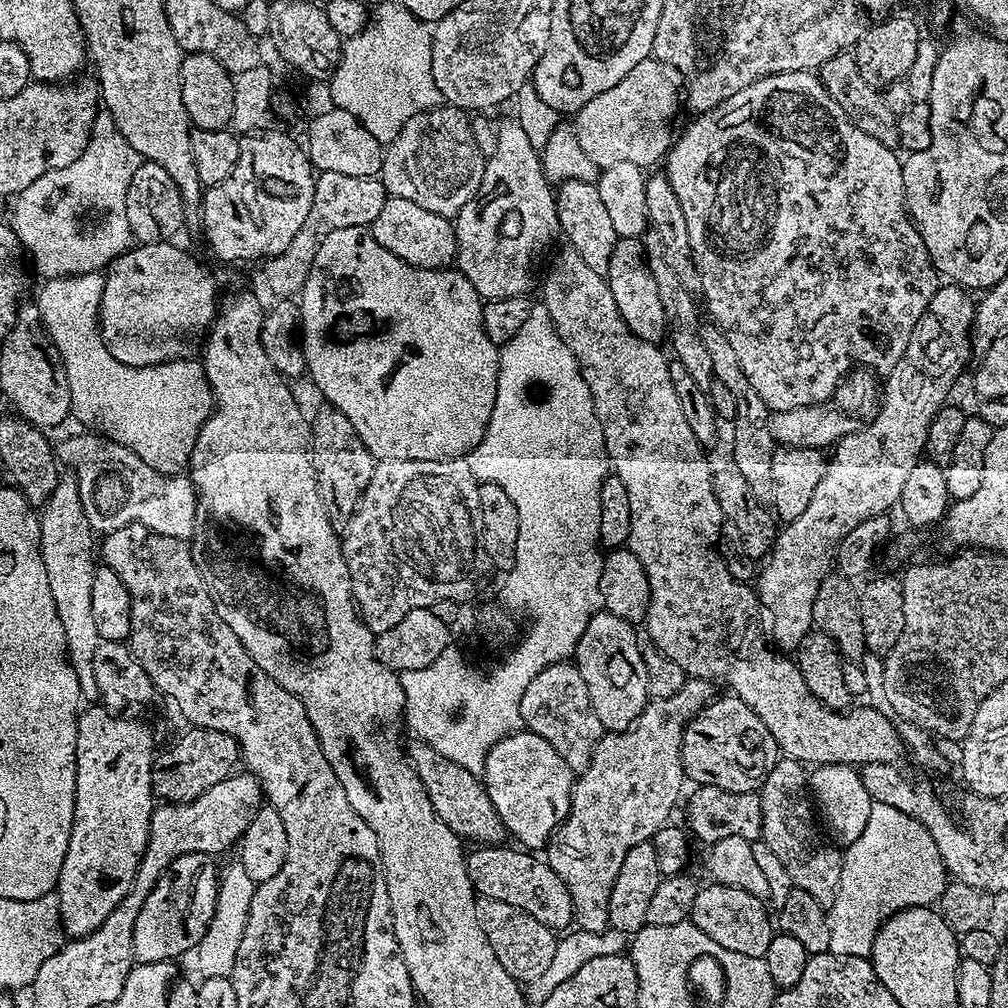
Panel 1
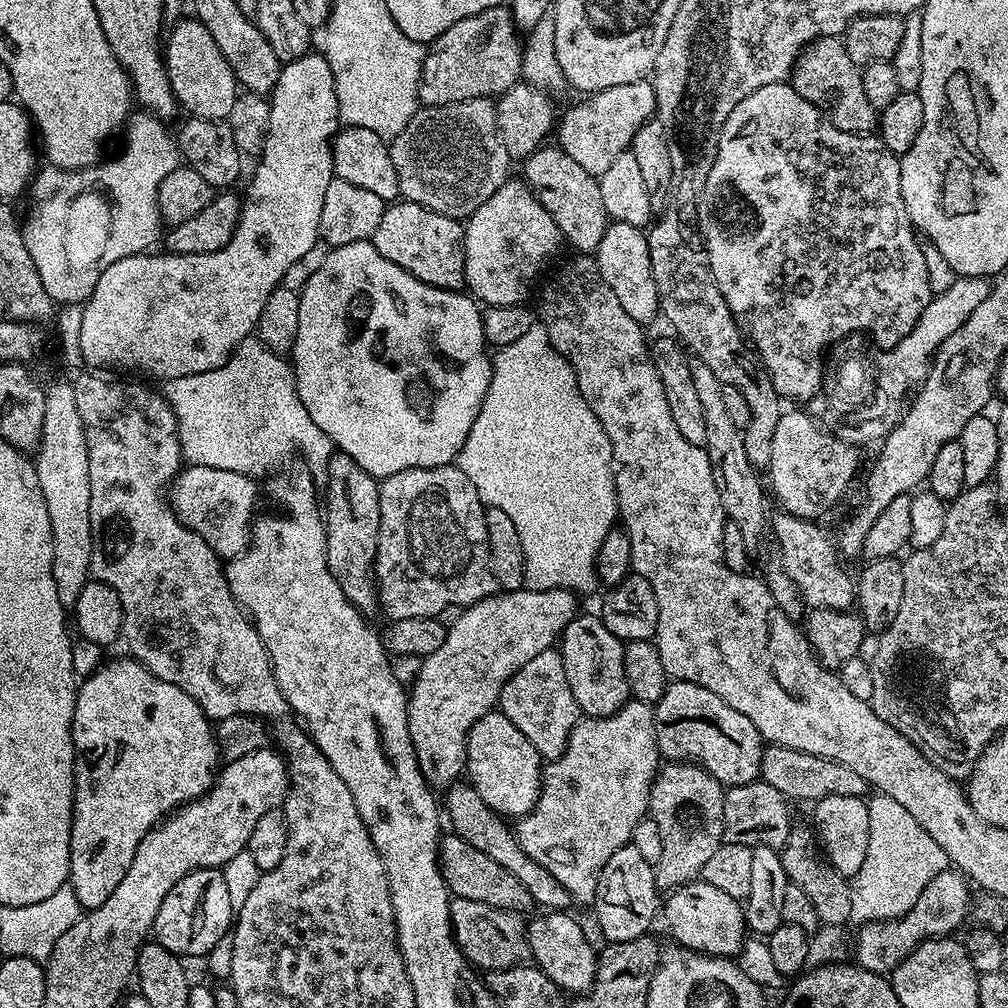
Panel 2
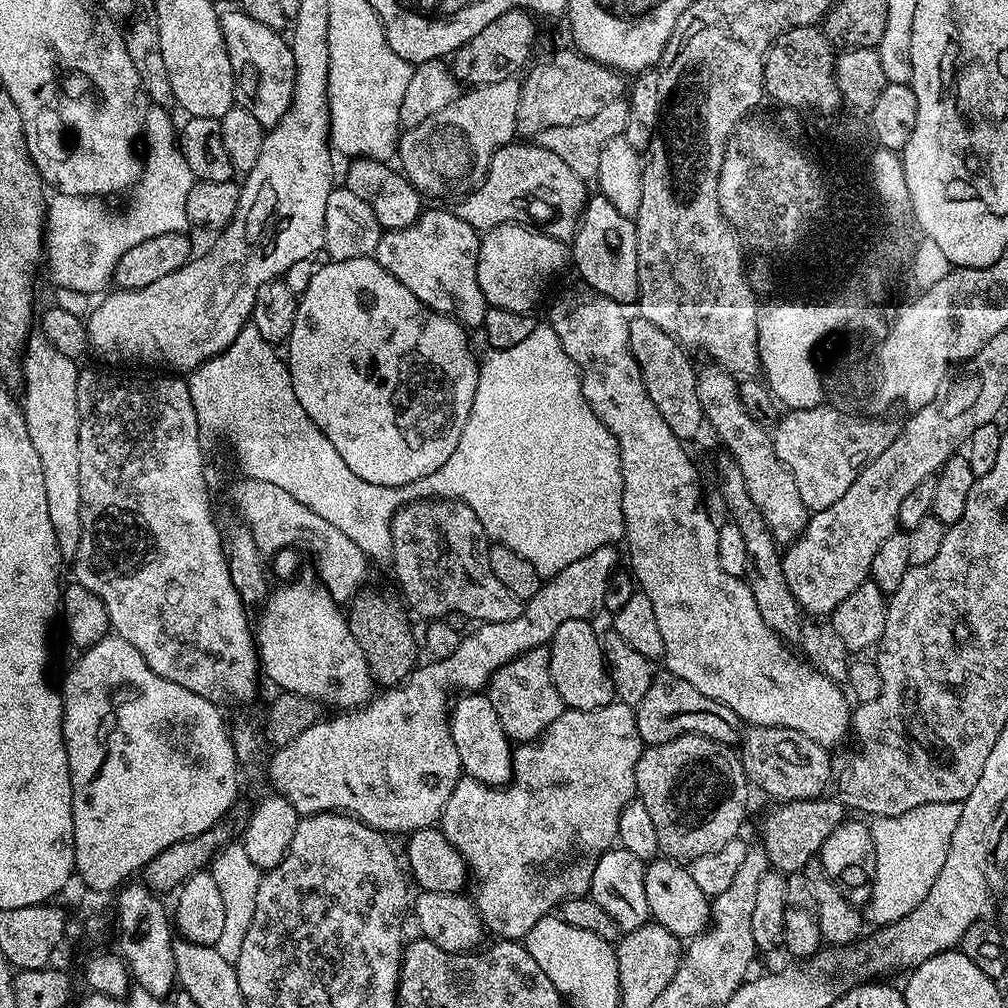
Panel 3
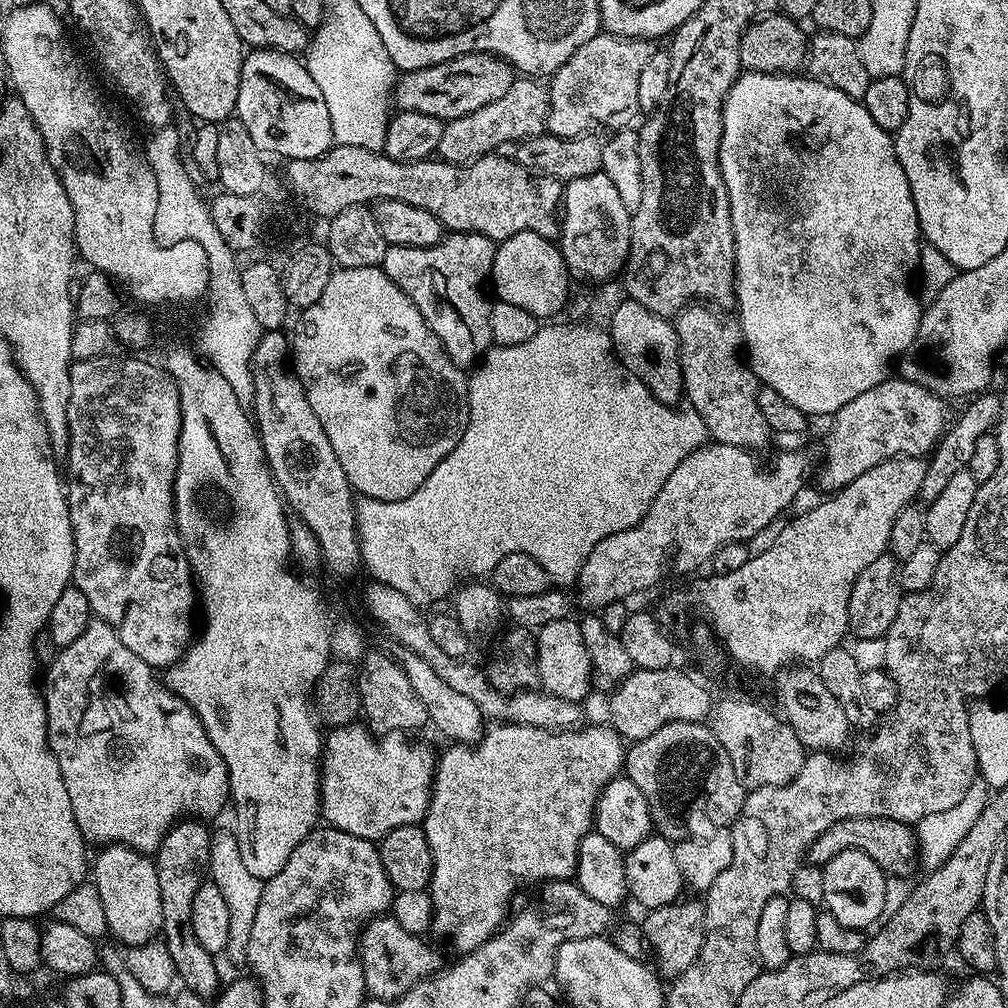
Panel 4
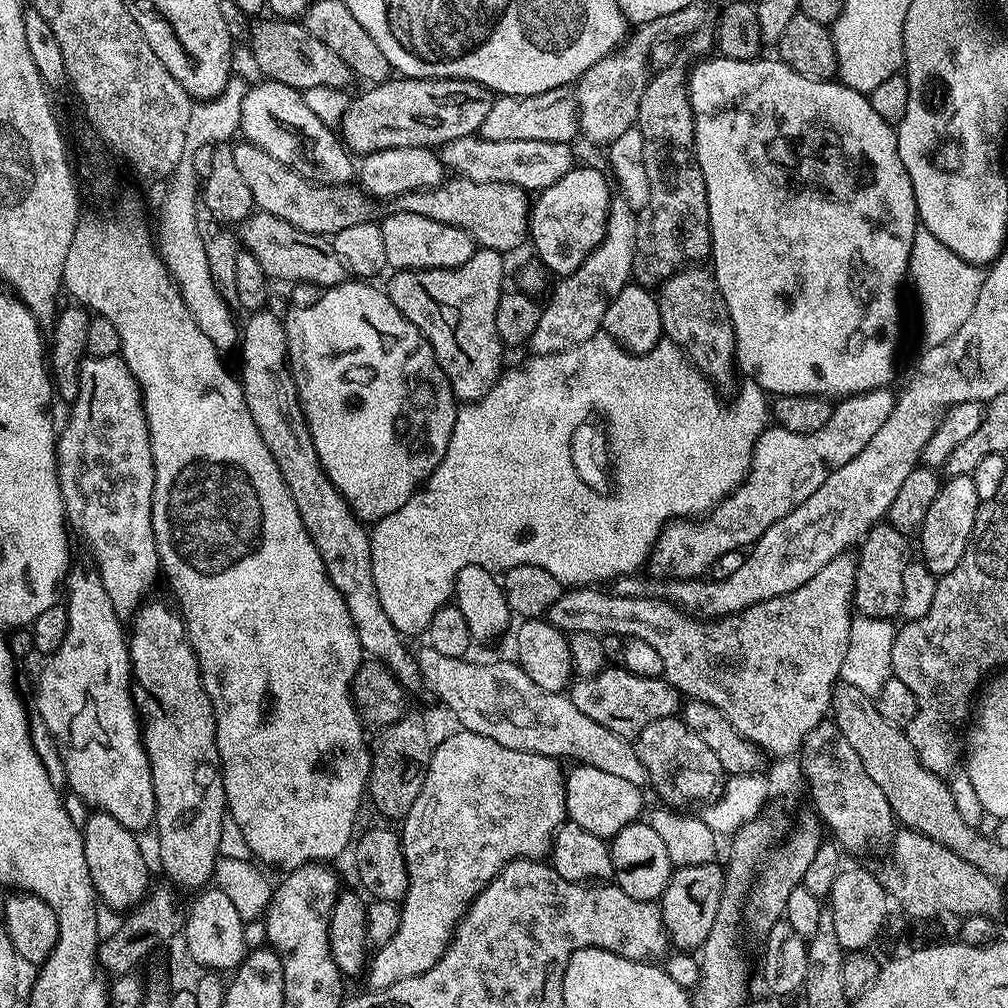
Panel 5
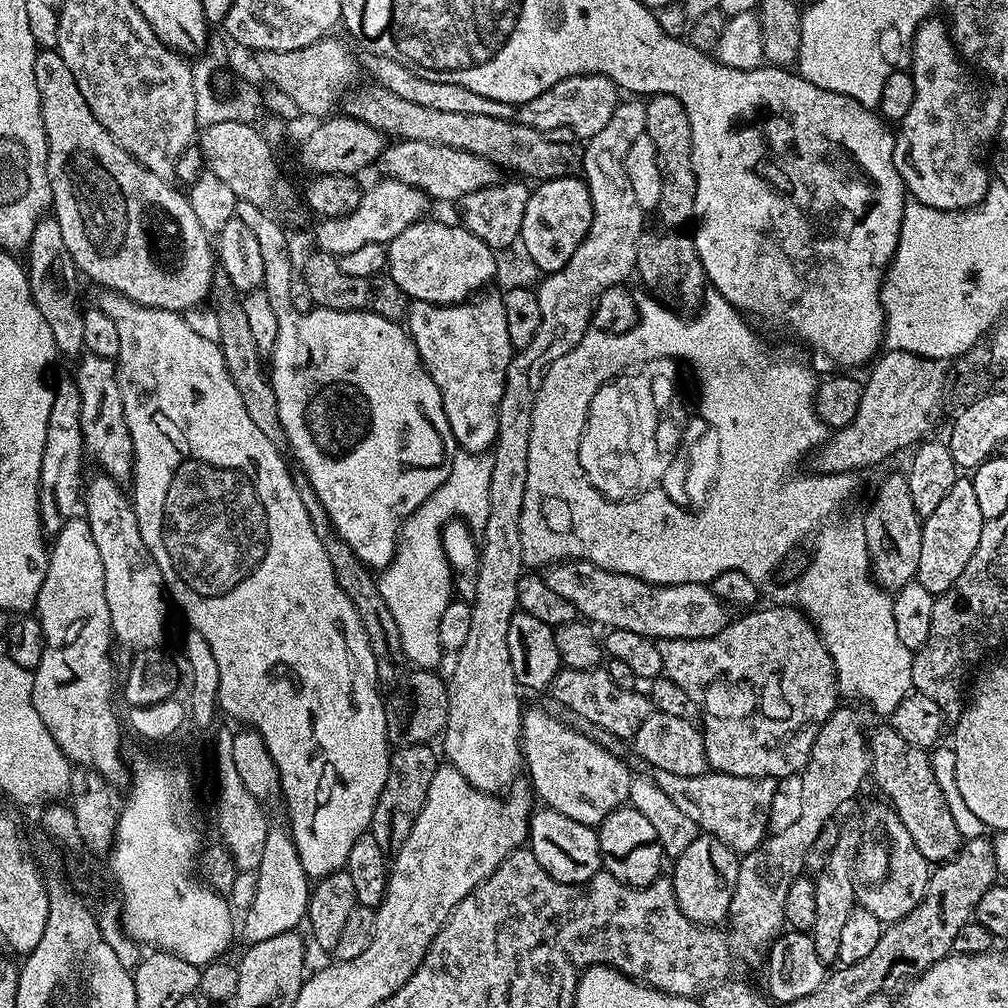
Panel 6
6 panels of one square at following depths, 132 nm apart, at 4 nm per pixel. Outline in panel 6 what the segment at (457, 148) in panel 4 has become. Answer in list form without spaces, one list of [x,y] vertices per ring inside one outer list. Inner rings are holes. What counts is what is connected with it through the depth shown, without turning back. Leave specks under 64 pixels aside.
[[[571,76],[538,94],[538,98],[530,98],[519,105],[519,123],[538,130],[558,130],[568,128],[581,141],[587,142],[606,122],[610,122],[610,114],[614,114],[618,103],[618,86],[605,76]]]

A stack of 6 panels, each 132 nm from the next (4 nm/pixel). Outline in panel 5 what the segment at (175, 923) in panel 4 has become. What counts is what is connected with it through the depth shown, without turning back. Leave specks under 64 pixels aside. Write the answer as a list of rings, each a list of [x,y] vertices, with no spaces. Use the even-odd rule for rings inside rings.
[[[145,602],[136,609],[134,615],[131,617],[130,623],[132,623],[132,628],[130,624],[130,635],[127,637],[128,642],[128,657],[132,663],[132,701],[136,704],[137,713],[142,721],[142,735],[144,738],[144,749],[148,755],[148,761],[150,762],[150,770],[152,771],[152,781],[154,782],[154,798],[156,799],[156,819],[154,821],[154,833],[160,839],[160,864],[164,867],[164,872],[168,875],[166,878],[169,885],[175,886],[177,889],[182,890],[182,888],[196,888],[195,890],[200,890],[205,887],[204,884],[213,879],[213,872],[215,870],[216,862],[221,858],[219,839],[222,837],[222,826],[223,820],[226,817],[226,805],[224,803],[224,775],[220,773],[220,751],[218,750],[218,742],[216,741],[216,719],[214,718],[214,706],[210,702],[210,698],[206,694],[206,690],[200,685],[200,667],[196,661],[196,655],[192,649],[192,643],[188,641],[188,631],[184,629],[184,618],[180,615],[179,611],[175,607],[167,608],[164,604],[152,604],[153,602]]]

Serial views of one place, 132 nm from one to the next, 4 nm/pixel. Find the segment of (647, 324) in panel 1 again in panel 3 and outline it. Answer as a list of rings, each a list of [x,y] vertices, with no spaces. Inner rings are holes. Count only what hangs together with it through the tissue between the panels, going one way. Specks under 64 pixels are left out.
[[[589,195],[570,241],[570,260],[589,288],[614,302],[635,305],[638,298],[638,238],[633,217],[618,214],[605,196]]]

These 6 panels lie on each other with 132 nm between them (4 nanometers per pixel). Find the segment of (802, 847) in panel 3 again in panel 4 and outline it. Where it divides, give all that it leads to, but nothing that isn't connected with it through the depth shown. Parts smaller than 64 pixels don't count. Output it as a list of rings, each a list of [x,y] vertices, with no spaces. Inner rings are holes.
[[[848,818],[839,820],[808,847],[807,863],[825,865],[843,851],[868,854],[885,873],[904,876],[918,868],[918,845],[913,825],[894,822],[890,818]]]

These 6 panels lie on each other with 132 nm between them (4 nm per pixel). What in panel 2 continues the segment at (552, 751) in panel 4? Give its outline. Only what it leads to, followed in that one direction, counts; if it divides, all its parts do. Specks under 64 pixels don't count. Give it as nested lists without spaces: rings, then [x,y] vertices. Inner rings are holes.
[[[629,699],[614,714],[581,719],[574,726],[564,753],[543,769],[538,802],[519,821],[520,828],[515,829],[526,854],[544,866],[569,891],[577,905],[591,905],[595,901],[602,866],[610,862],[610,854],[630,843],[634,826],[649,815],[650,790],[662,764],[652,729],[652,710],[653,705]]]

